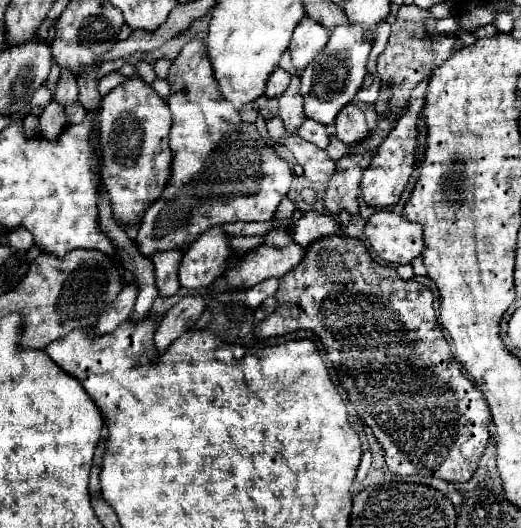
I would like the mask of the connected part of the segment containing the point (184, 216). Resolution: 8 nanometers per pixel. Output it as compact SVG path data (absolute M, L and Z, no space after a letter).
M192 37L186 41L174 59L166 79L170 83L168 105L174 117L170 131L172 167L162 197L148 207L140 223L136 245L146 257L150 257L154 251L178 249L186 243L192 243L214 223L270 221L278 203L282 197L286 197L292 185L292 171L288 167L288 161L282 159L274 147L266 145L256 125L244 123L240 111L236 111L236 107L232 107L232 103L220 95L220 87L216 87L216 77L212 75L212 65L208 63L208 55L204 55L202 37Z

